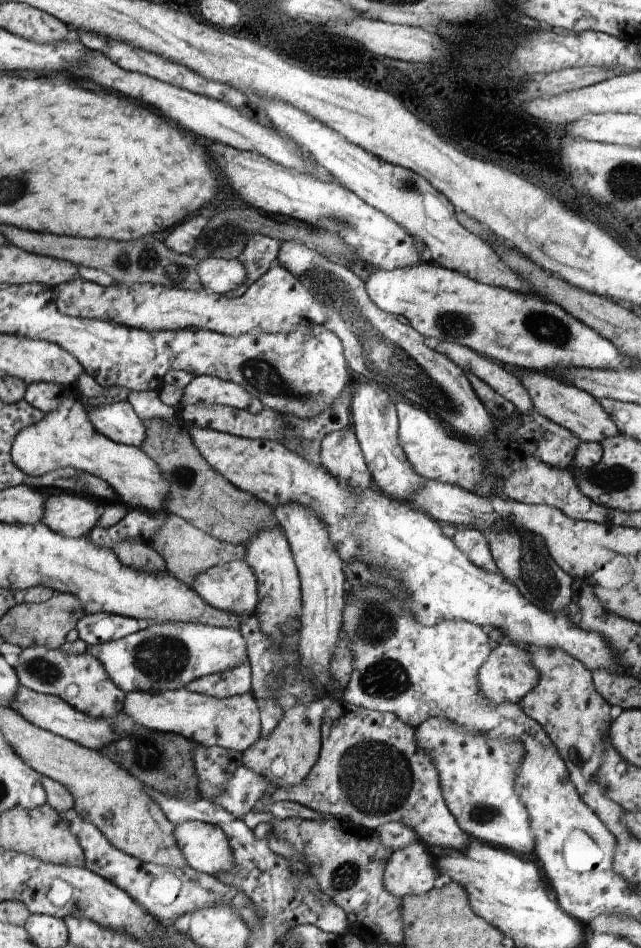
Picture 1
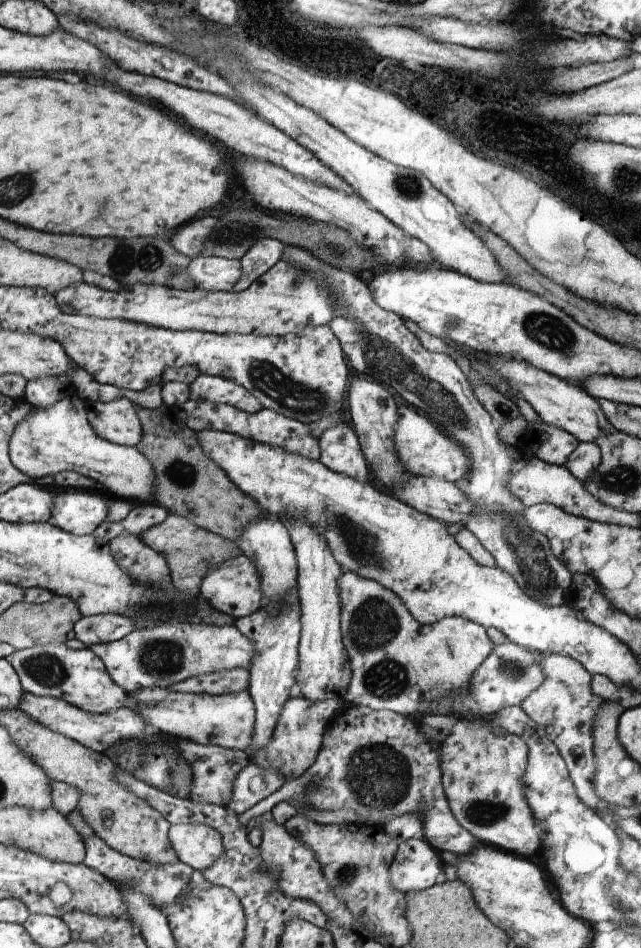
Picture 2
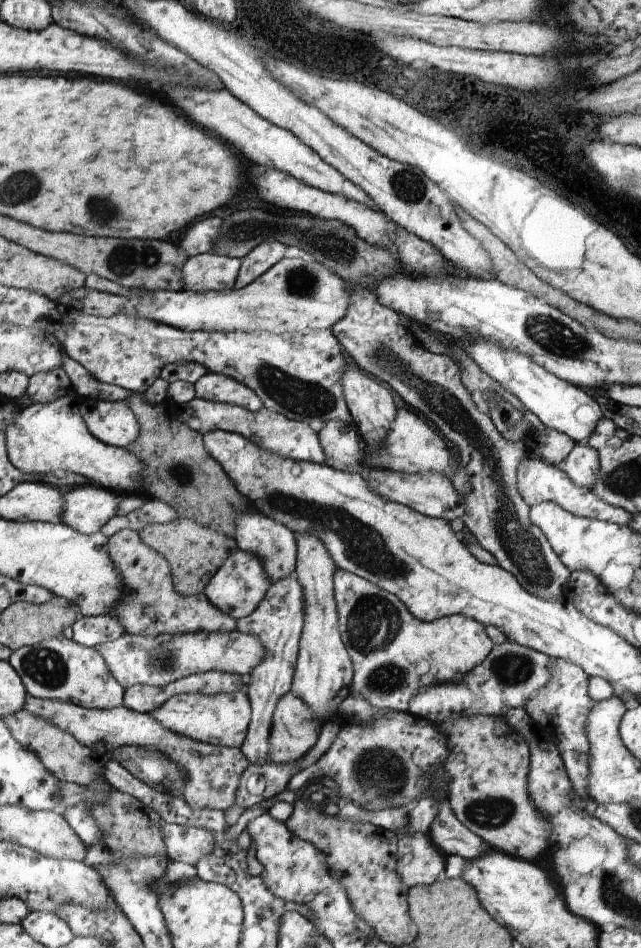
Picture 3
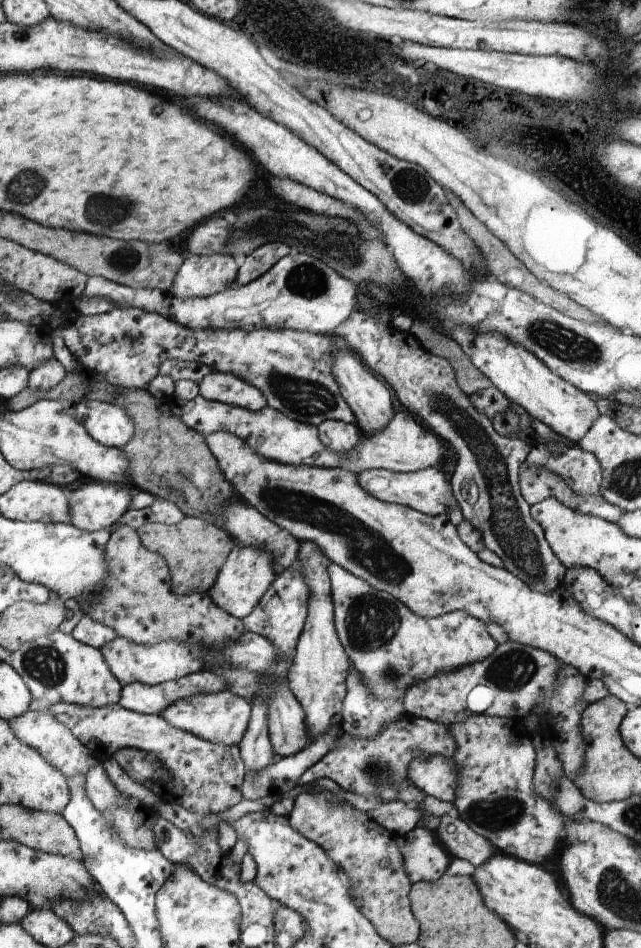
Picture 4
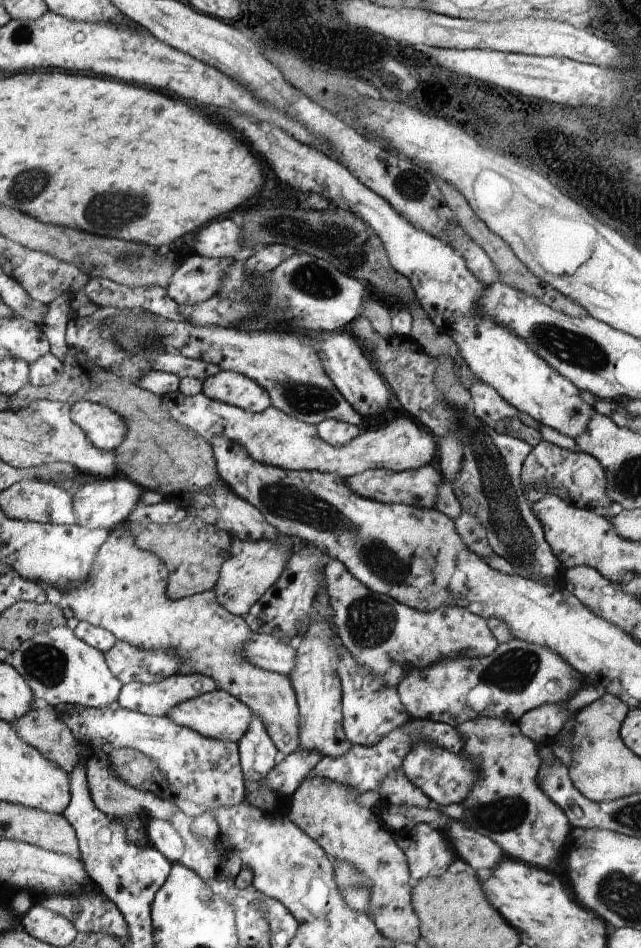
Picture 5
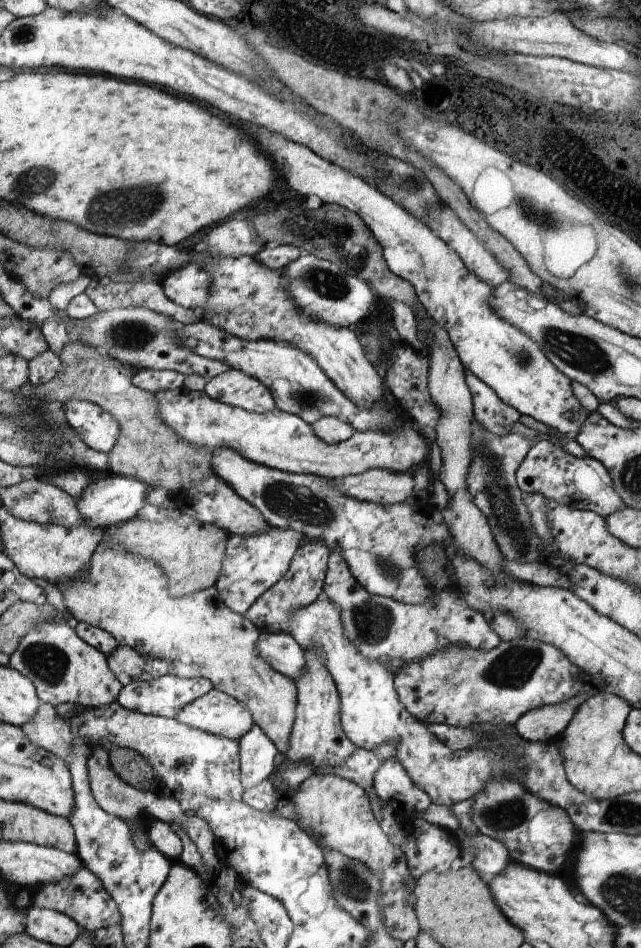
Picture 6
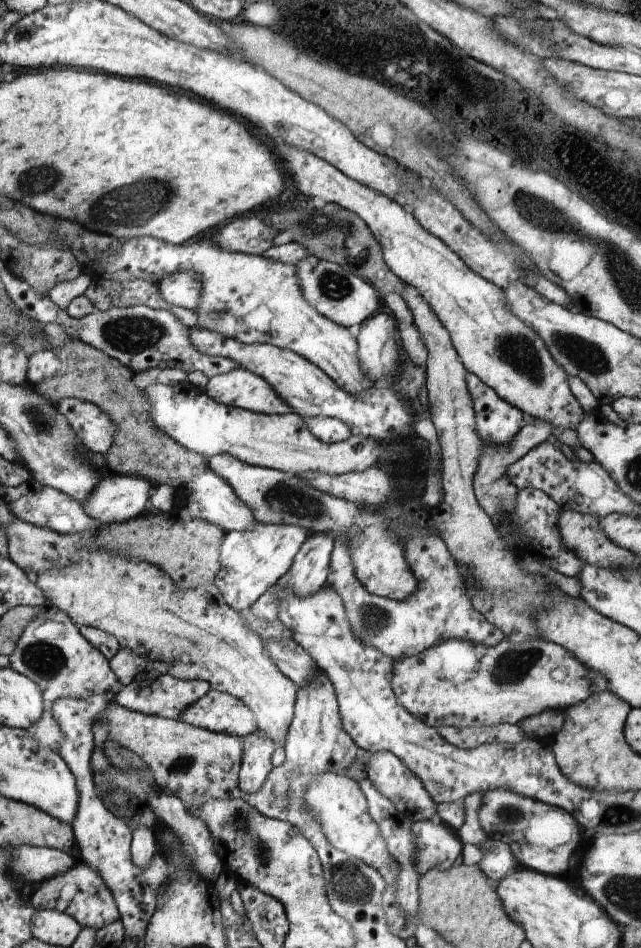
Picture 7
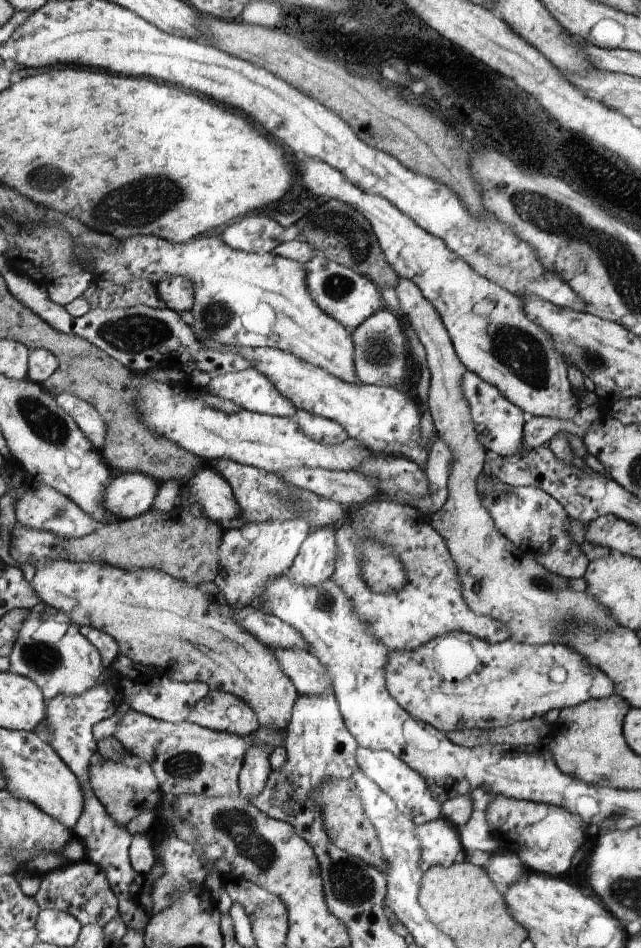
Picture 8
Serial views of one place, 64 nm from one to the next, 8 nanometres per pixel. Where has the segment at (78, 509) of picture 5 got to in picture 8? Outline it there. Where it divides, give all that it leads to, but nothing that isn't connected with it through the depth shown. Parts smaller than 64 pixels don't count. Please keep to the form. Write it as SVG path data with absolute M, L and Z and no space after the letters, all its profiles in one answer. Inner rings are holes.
M120 473L107 482L101 506L119 520L135 518L153 507L160 484L146 474Z

